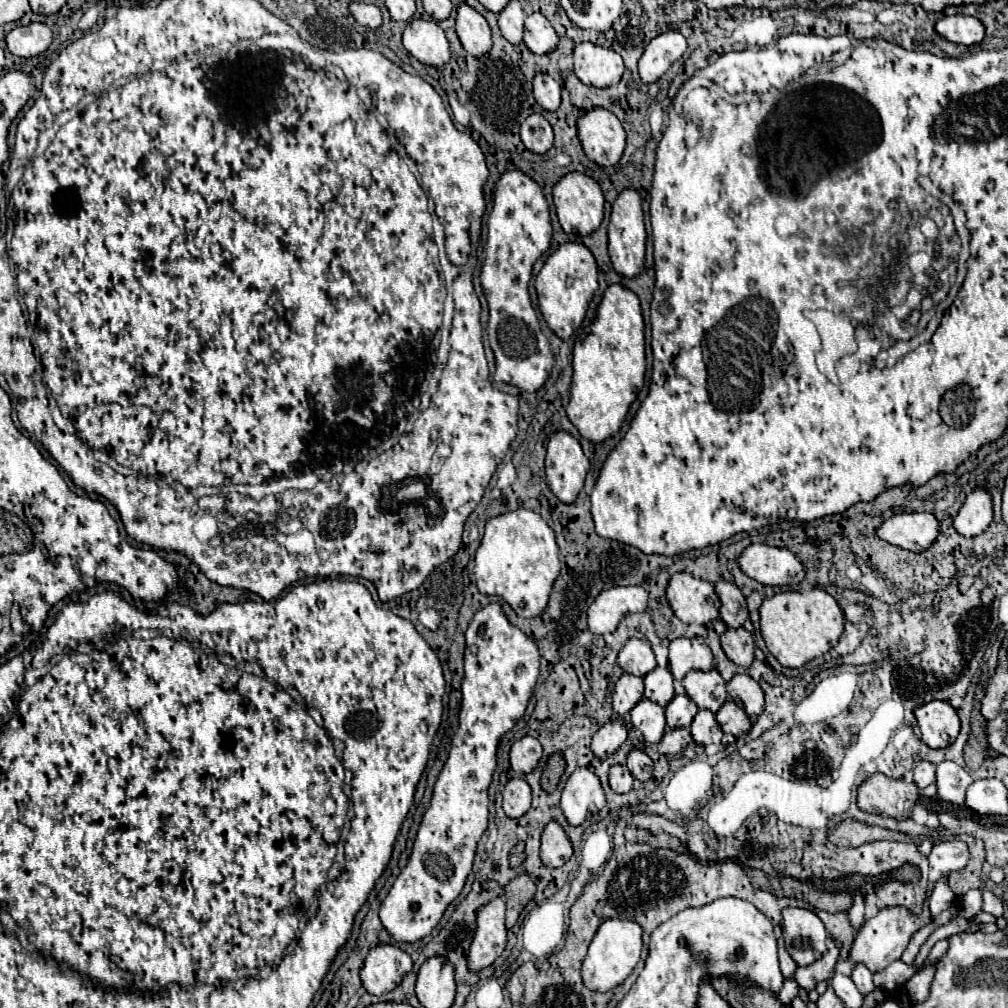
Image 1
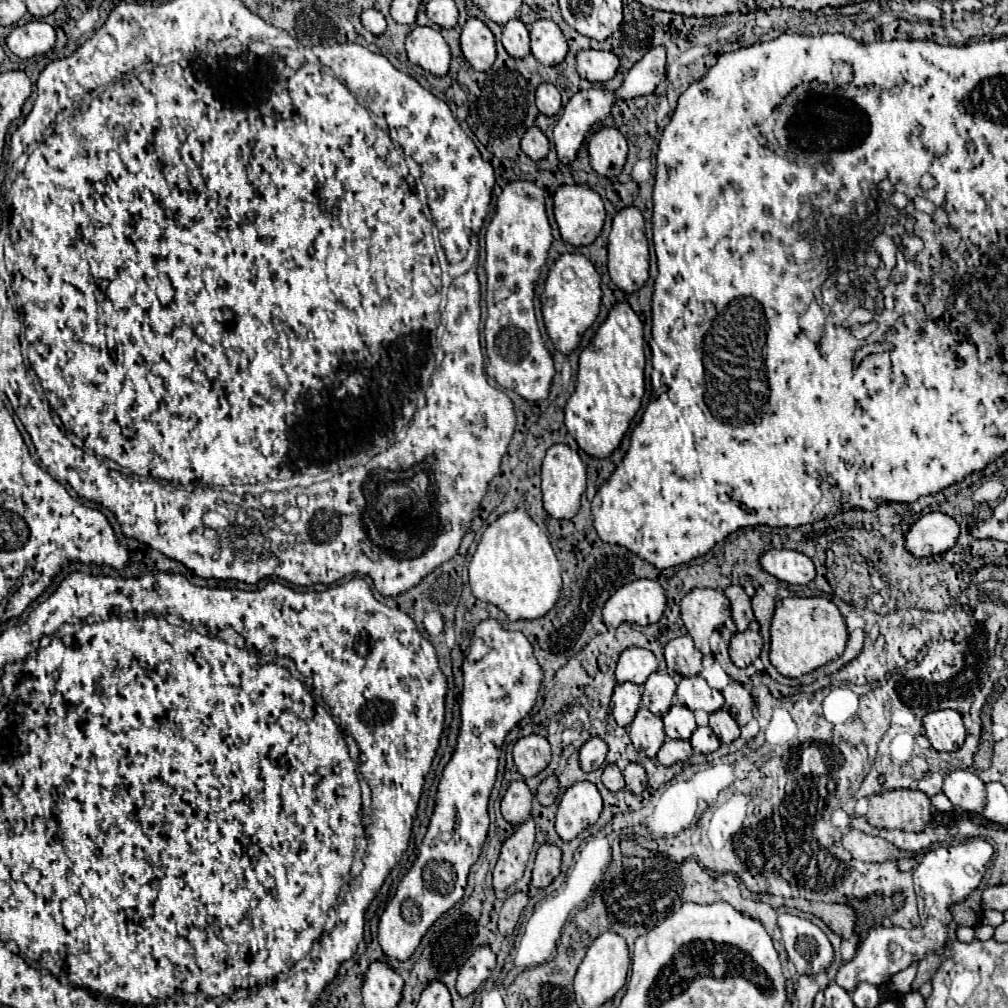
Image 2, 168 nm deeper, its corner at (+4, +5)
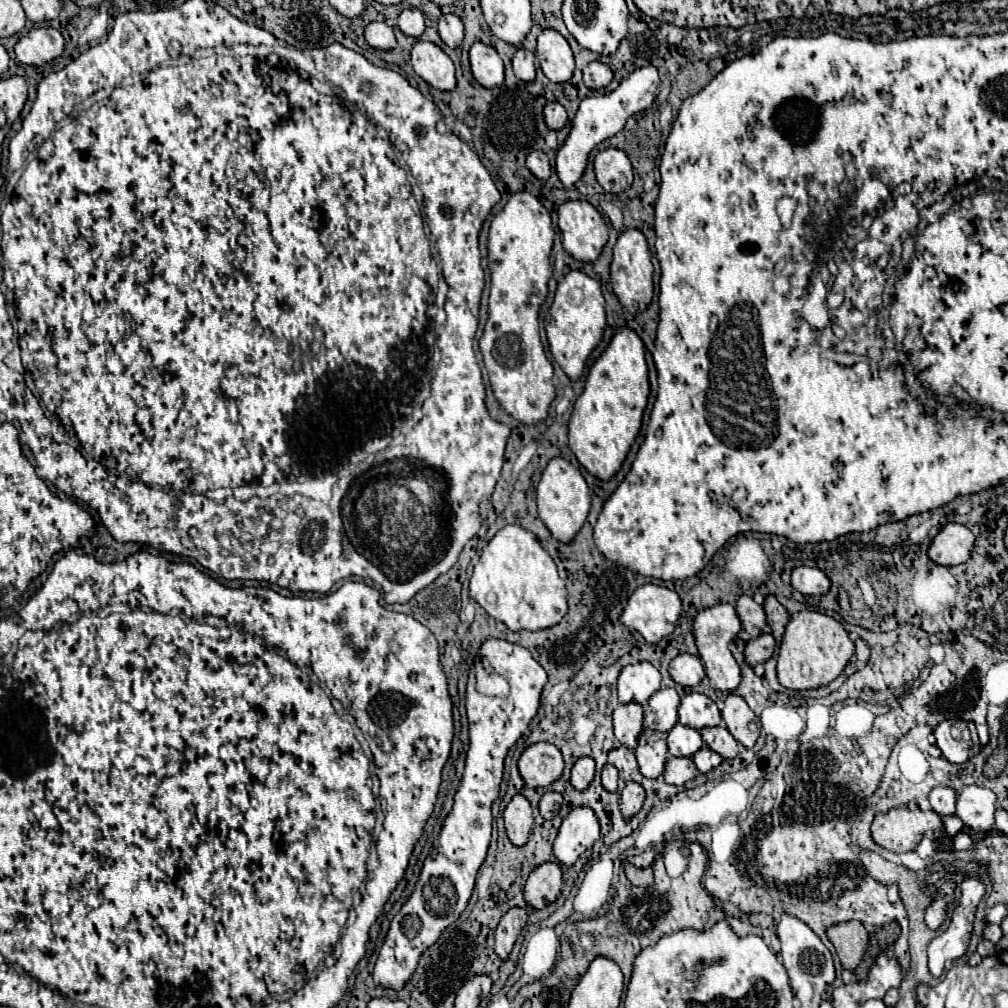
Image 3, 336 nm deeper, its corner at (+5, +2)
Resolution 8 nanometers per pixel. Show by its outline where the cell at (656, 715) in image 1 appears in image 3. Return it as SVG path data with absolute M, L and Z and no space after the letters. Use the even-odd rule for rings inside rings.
M645 729L643 735L639 737L639 745L635 747L635 755L643 777L649 779L661 777L669 759L665 735L655 735L655 731Z

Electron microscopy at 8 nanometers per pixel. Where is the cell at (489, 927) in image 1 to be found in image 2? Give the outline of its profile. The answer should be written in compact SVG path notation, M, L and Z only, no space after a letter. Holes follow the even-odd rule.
M478 946L470 954L470 958L464 962L464 966L460 968L458 982L456 982L458 992L462 996L468 996L470 992L474 992L482 982L488 980L494 966L496 966L496 954L492 952L492 948L490 946Z

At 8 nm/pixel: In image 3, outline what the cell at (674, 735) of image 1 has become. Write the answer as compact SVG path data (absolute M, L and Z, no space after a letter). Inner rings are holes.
M671 757L667 761L667 771L665 771L665 783L667 785L685 785L687 781L697 777L697 767L693 763L693 759L675 759Z

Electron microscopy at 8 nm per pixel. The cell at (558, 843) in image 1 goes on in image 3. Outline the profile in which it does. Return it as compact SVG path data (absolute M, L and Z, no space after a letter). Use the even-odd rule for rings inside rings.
M543 863L529 875L525 885L525 901L533 909L545 909L549 903L557 901L559 893L561 893L559 863Z

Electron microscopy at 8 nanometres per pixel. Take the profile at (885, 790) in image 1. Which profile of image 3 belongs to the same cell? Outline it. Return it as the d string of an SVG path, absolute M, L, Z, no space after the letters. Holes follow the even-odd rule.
M899 807L899 809L891 809L885 815L877 815L871 825L871 833L873 833L873 841L879 847L889 849L893 853L907 853L917 849L923 835L931 839L939 839L943 835L943 821L939 815L935 815L935 811L921 811L921 809L911 811L907 807Z

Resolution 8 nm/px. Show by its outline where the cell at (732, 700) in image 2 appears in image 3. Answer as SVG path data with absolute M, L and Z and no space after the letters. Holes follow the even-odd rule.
M729 695L725 699L721 717L725 721L727 731L747 749L755 745L755 741L759 739L759 731L761 731L761 723L757 721L755 713L749 709L749 705L745 703L743 697L739 695Z

